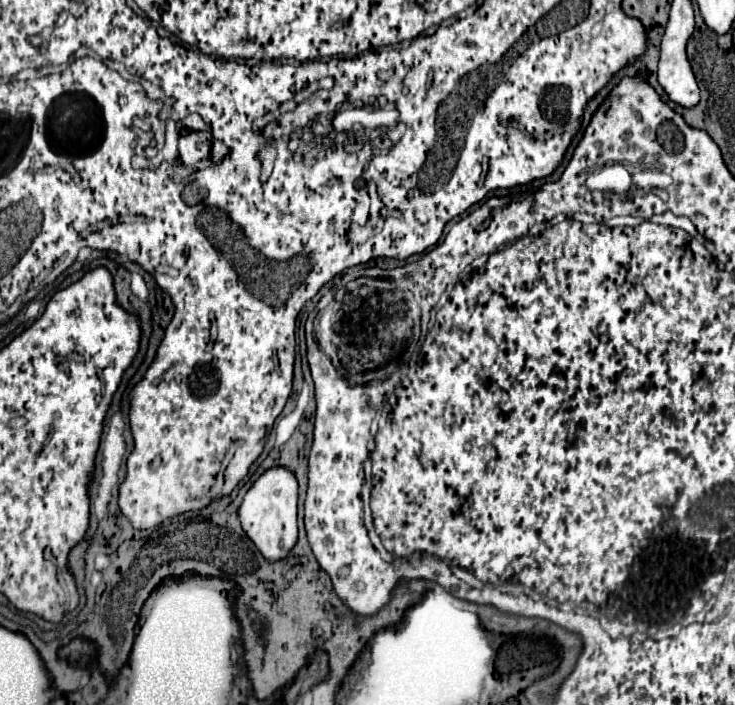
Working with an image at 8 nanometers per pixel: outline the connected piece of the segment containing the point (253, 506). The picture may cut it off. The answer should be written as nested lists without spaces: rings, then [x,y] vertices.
[[[269,468],[245,494],[239,508],[239,520],[245,534],[269,562],[279,562],[297,544],[297,480],[287,468]]]

